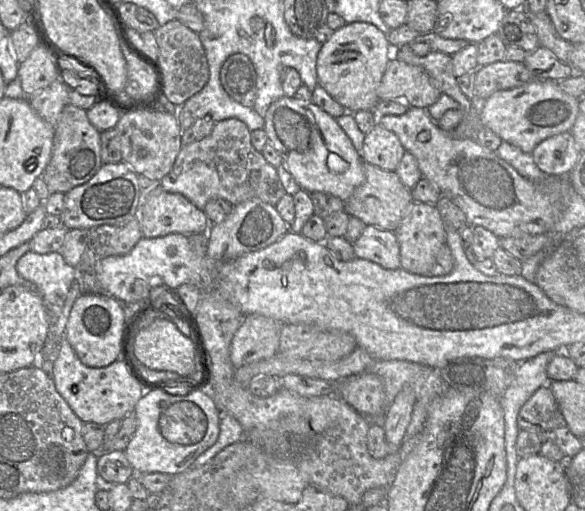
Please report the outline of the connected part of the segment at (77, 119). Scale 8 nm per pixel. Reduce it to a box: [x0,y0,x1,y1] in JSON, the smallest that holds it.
[42,104,103,193]

